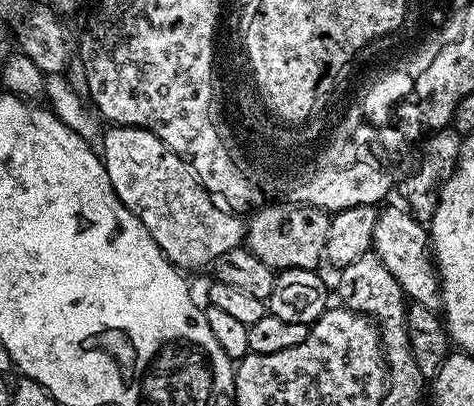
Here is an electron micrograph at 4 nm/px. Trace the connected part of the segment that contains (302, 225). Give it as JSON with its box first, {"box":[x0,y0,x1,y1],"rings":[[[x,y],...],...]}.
{"box":[244,204,330,271],"rings":[[[266,204],[252,214],[253,218],[245,221],[244,248],[248,249],[251,255],[255,255],[255,259],[267,263],[267,267],[274,271],[316,270],[317,264],[322,264],[323,261],[330,214],[307,204],[286,204]]]}

